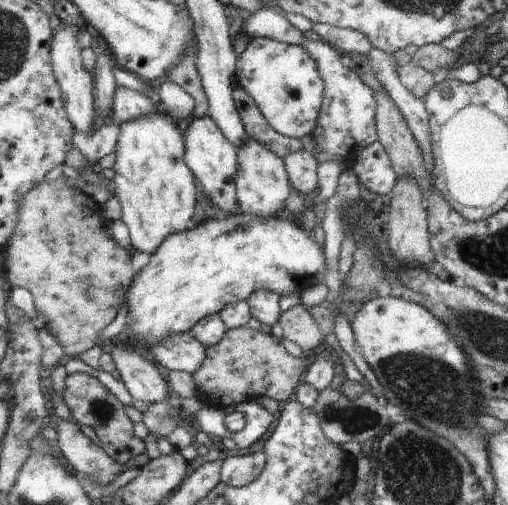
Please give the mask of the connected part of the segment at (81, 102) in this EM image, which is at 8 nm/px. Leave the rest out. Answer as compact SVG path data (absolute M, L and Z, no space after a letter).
M63 20L53 29L55 36L51 44L51 56L53 68L55 69L57 80L61 90L64 92L65 104L68 108L69 118L73 126L83 135L91 135L95 132L95 112L96 95L94 75L85 70L82 58L82 49L77 44L77 36L81 32L75 24L65 24Z

